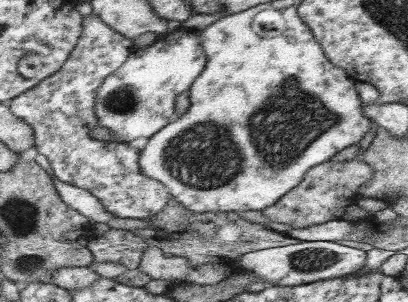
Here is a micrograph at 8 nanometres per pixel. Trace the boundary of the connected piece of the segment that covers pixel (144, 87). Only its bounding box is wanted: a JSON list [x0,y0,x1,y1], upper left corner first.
[94,31,205,144]

